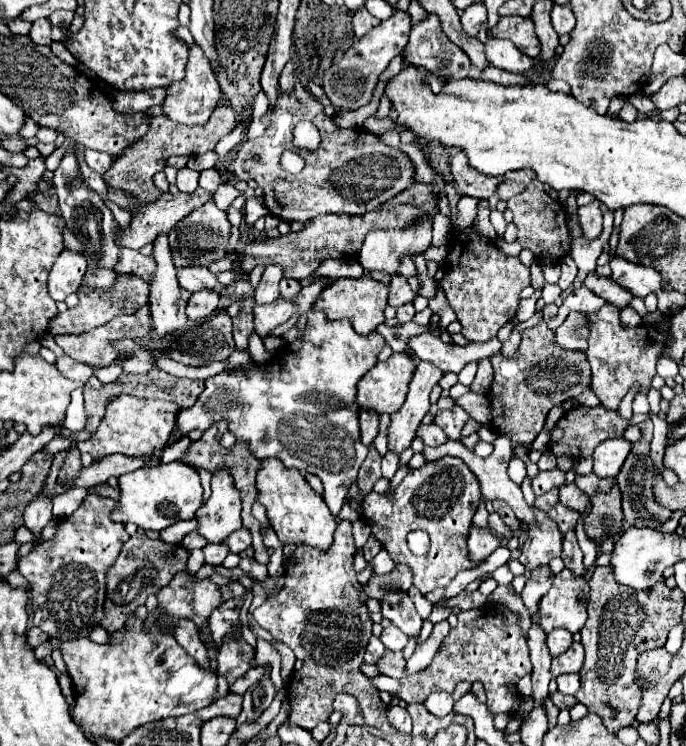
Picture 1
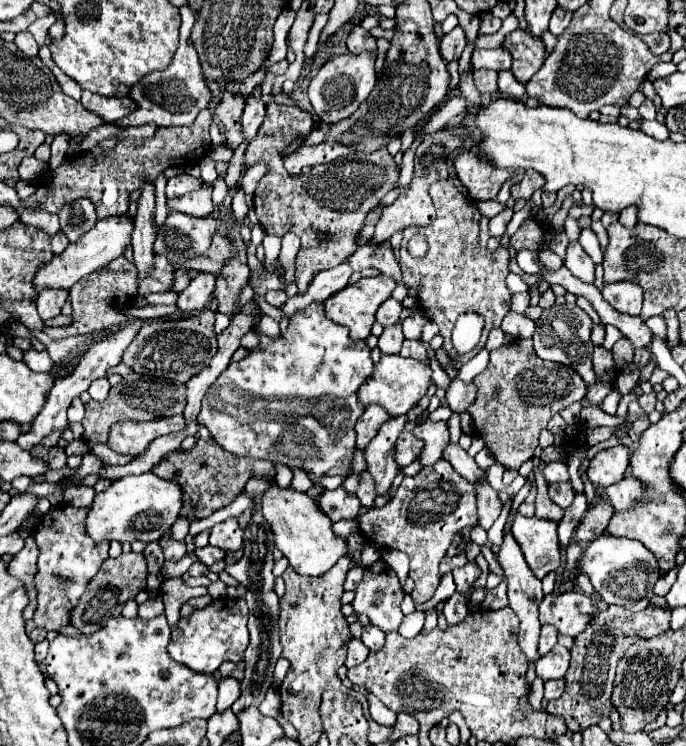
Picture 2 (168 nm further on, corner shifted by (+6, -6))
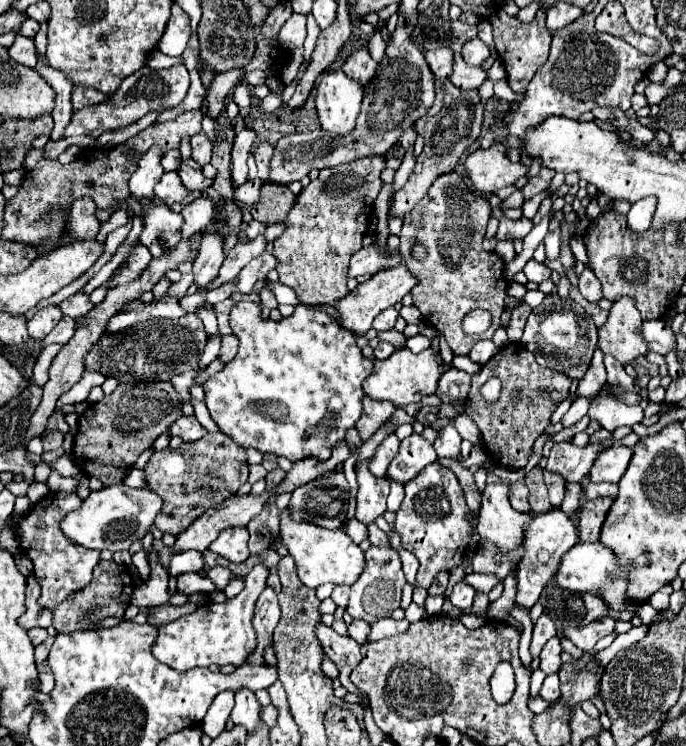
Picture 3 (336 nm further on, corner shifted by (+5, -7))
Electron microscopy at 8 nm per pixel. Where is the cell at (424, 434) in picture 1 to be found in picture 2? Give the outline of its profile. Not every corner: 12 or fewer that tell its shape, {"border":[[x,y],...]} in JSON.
{"border":[[403,431],[395,443],[399,467],[413,463],[423,449],[421,439]]}

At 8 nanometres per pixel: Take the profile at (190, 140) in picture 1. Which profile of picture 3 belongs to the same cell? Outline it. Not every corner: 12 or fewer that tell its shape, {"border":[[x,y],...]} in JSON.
{"border":[[200,110],[150,126],[66,166],[32,148],[2,238],[58,244],[66,212],[130,196],[152,146],[178,150],[202,132]]}

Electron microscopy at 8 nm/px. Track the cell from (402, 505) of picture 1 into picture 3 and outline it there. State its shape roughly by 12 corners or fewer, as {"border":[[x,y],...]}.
{"border":[[428,464],[404,484],[394,532],[416,586],[462,562],[472,530],[456,474]]}

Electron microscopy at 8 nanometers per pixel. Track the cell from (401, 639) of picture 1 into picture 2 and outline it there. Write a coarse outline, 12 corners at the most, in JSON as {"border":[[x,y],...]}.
{"border":[[375,625],[363,627],[361,641],[371,651],[385,645],[385,633]]}

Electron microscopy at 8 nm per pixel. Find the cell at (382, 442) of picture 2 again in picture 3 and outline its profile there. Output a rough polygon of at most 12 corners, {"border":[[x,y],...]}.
{"border":[[356,464],[356,518],[370,524],[386,512],[390,480]]}

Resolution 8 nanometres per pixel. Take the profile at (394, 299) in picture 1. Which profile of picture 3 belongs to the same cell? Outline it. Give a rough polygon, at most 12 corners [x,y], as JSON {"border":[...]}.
{"border":[[386,308],[374,318],[374,330],[394,328],[396,312]]}

